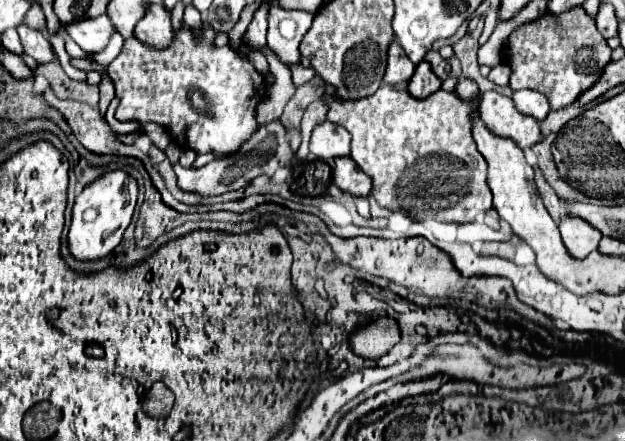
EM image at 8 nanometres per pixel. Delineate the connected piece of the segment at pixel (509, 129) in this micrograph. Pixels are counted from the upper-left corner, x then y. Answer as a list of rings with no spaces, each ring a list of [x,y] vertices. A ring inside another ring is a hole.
[[[498,92],[482,94],[480,118],[492,134],[514,140],[520,150],[532,148],[534,144],[542,142],[538,122],[520,114],[508,96],[502,96]]]

